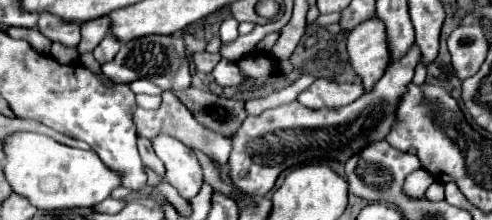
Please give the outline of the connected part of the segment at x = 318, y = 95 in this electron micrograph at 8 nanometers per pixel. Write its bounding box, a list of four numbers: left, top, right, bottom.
[298,80,364,110]

